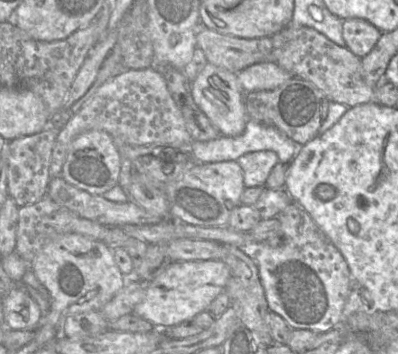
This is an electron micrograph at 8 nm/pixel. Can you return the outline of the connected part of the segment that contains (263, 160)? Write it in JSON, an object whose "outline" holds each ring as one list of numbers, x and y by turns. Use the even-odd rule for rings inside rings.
{"outline":[[256,151,242,155,237,163,243,170,244,186,264,187,272,168,279,163,279,158,274,151]]}

